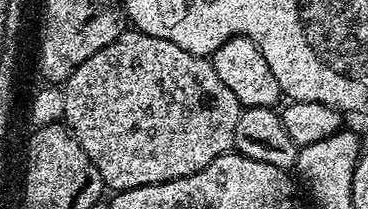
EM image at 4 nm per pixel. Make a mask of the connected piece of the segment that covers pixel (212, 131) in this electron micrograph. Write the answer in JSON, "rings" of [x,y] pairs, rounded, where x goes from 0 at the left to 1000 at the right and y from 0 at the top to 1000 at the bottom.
{"rings":[[[372,148],[329,158],[315,191],[293,206],[293,225],[272,225],[272,244],[261,244],[261,263],[228,282],[228,301],[217,301],[217,321],[207,321],[207,340],[196,340],[196,359],[174,397],[174,421],[179,435],[174,455],[177,593],[217,684],[217,703],[228,703],[239,761],[250,761],[250,780],[261,780],[261,818],[272,818],[280,890],[299,914],[457,876],[478,861],[481,847],[519,847],[524,828],[541,828],[546,809],[565,799],[565,780],[576,780],[587,756],[606,751],[609,737],[636,713],[641,569],[652,569],[663,517],[641,474],[641,455],[630,455],[630,435],[598,383],[598,359],[587,359],[579,287],[522,263],[511,244],[500,244],[500,225],[478,225],[478,206],[467,206],[457,187],[424,187],[424,167]]]}

